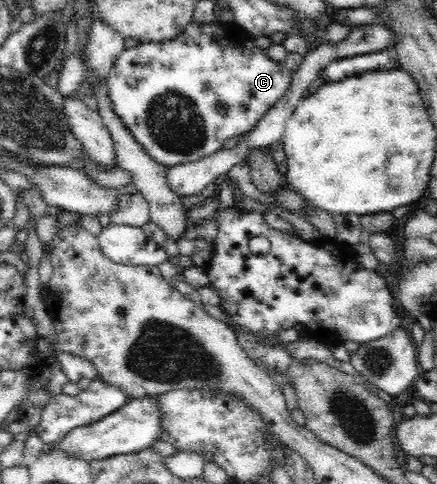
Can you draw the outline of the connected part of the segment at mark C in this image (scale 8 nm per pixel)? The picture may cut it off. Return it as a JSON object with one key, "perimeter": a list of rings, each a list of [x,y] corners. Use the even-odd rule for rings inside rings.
{"perimeter":[[[192,22],[174,39],[138,43],[135,48],[120,52],[105,83],[112,111],[122,121],[124,128],[132,134],[130,137],[134,137],[134,141],[138,142],[152,161],[168,168],[204,159],[221,150],[228,138],[236,135],[242,137],[251,131],[268,110],[288,92],[291,74],[282,63],[268,58],[266,50],[255,44],[255,38],[245,34],[234,22],[227,26],[222,26],[219,22],[215,25]],[[218,86],[242,88],[240,102],[236,106],[227,106],[226,110],[218,110]]]}

